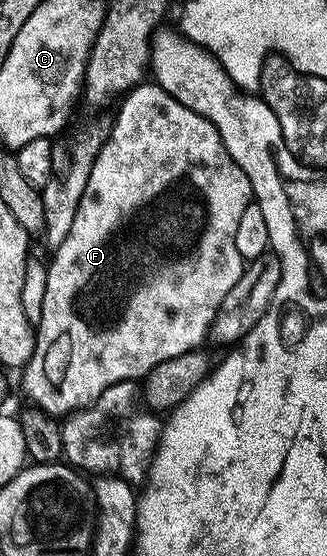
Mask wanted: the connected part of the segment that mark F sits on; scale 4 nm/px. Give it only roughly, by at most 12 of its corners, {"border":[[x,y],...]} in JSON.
{"border":[[124,93],[20,373],[64,418],[200,349],[247,174]]}

